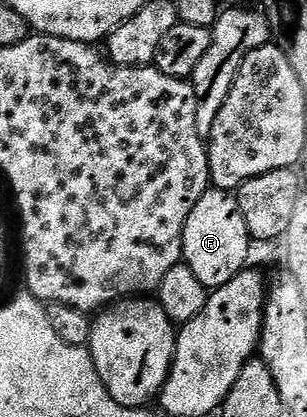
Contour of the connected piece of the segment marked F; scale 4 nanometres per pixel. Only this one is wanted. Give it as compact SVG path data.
M209 189L196 200L188 224L184 224L182 257L184 264L196 272L196 280L208 288L228 284L240 271L247 269L252 239L248 224L244 224L244 212L240 212L237 197L228 190Z

